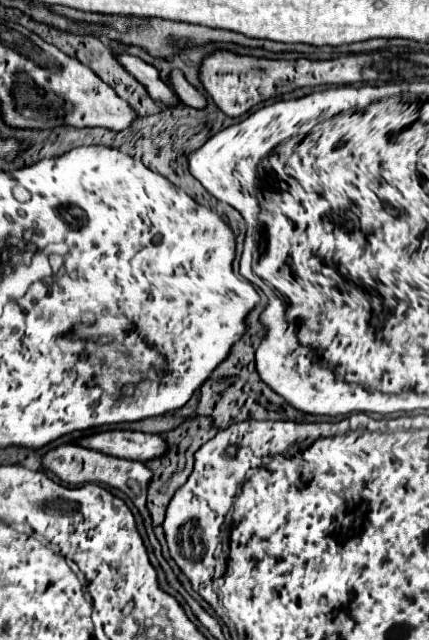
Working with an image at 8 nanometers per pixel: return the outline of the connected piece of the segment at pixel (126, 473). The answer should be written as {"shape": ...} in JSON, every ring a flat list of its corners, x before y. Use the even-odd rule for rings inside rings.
{"shape":[[61,445,57,449,51,449,43,457,43,465,45,465,45,469,49,469,57,477,61,477,65,483,71,483,71,485,105,483,105,485,117,487,119,491,129,495,129,499,135,503,135,507,143,513,149,539,155,543,155,535,153,535,153,527,151,527,151,515,149,515,149,511,145,507,145,503,147,503,147,487,149,487,151,477,153,477,149,467,145,467,139,461,119,459,119,457,113,457,113,455,101,455,101,451,93,451,93,449,85,449,85,447,77,447,77,445]]}

